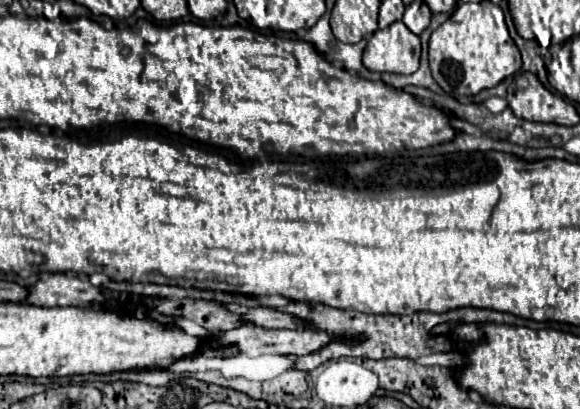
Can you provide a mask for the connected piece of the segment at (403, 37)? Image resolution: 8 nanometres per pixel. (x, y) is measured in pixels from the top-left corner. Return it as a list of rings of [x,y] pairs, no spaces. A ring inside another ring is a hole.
[[[394,22],[384,30],[376,30],[368,38],[364,66],[372,72],[414,74],[420,64],[420,38],[412,34],[404,22]]]

